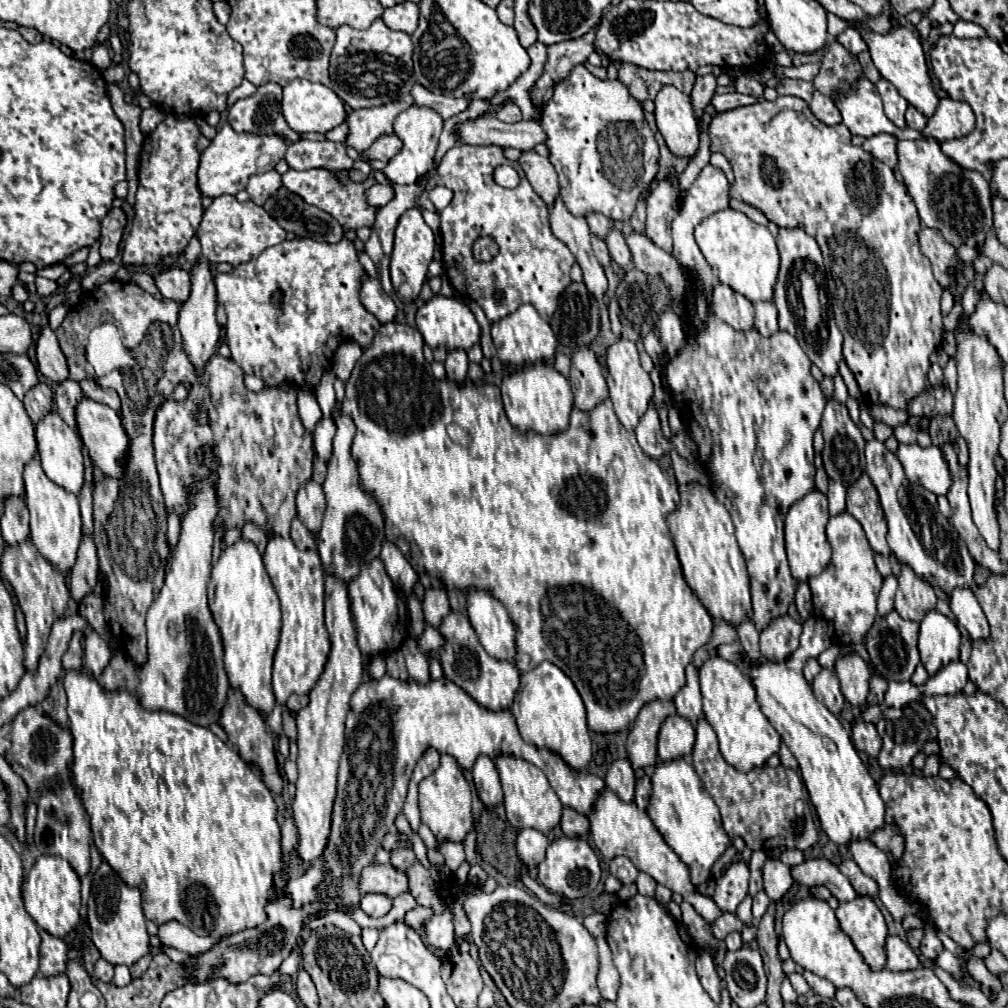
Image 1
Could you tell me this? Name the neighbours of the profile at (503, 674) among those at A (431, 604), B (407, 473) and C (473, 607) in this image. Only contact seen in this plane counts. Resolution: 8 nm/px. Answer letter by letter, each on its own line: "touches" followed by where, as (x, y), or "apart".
A: touches (443, 617)
B: touches (517, 667)
C: touches (481, 643)

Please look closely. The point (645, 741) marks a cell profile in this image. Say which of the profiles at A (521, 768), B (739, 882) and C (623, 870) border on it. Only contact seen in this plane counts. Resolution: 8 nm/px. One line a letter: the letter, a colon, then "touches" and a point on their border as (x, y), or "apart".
A: apart
B: apart
C: apart

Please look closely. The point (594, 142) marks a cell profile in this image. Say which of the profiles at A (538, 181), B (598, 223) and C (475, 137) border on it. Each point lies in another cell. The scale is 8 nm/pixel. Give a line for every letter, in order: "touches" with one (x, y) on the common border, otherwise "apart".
A: touches (556, 174)
B: touches (600, 213)
C: touches (544, 130)

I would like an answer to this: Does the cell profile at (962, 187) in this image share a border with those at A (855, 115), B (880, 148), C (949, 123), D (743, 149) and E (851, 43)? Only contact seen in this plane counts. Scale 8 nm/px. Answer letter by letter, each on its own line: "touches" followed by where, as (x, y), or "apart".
A: touches (910, 139)
B: touches (896, 154)
C: touches (933, 140)
D: touches (913, 202)
E: apart

